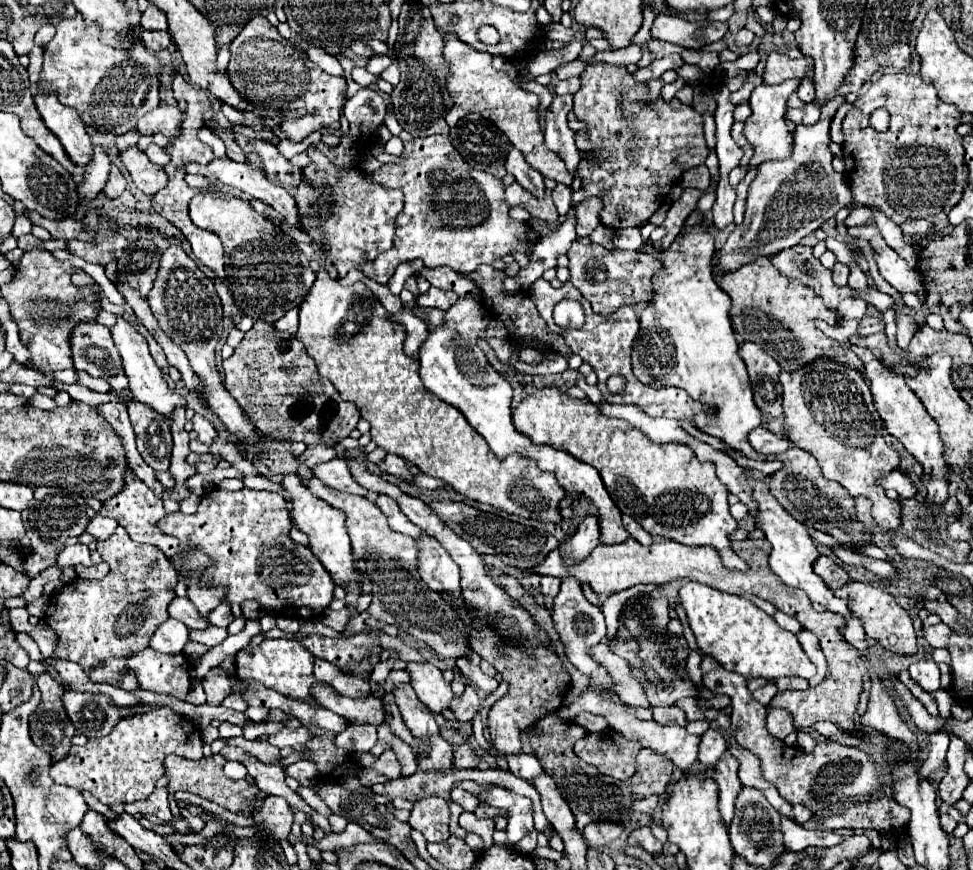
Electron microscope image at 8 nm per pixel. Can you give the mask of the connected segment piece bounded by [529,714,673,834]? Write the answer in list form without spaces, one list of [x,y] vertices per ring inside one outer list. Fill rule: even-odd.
[[[547,714],[529,728],[533,754],[539,758],[543,770],[557,782],[561,796],[567,800],[567,804],[575,816],[575,828],[579,834],[583,834],[583,828],[595,820],[625,820],[627,814],[631,812],[629,804],[633,804],[639,798],[647,798],[651,794],[661,796],[667,792],[667,786],[669,786],[671,774],[673,774],[671,760],[667,760],[665,756],[661,756],[653,750],[643,748],[637,756],[635,776],[631,776],[631,780],[617,782],[617,780],[611,780],[609,776],[603,776],[595,766],[585,764],[583,760],[579,760],[575,756],[573,744],[575,744],[575,740],[583,738],[585,734],[587,734],[585,728],[581,728],[573,722],[563,722],[563,720],[559,720],[557,714]],[[535,726],[541,728],[543,734],[539,734],[539,736],[533,734],[531,730]]]

